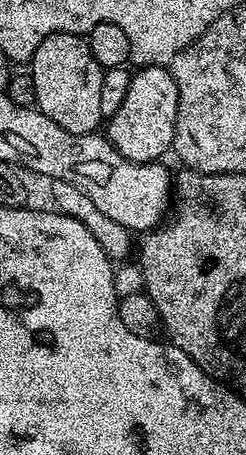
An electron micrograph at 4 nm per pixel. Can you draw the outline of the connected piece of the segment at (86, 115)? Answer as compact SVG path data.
M51 34L38 44L30 63L35 109L41 110L58 128L75 134L95 134L105 121L102 116L104 67L94 60L87 37L79 34Z

